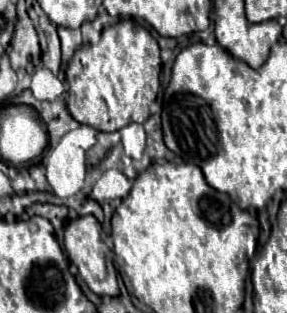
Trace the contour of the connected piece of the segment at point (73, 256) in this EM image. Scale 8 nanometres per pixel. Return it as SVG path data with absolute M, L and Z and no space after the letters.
M88 214L88 216L78 216L74 220L66 220L64 224L64 248L68 252L70 262L74 262L78 266L80 276L84 278L84 282L88 284L88 288L92 292L96 292L98 296L118 296L118 274L114 268L114 260L112 260L112 252L108 250L108 246L102 240L100 234L100 222Z

